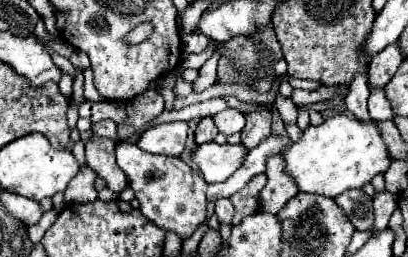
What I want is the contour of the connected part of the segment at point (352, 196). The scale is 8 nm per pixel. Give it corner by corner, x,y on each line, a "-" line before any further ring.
361,188
359,190
347,190
345,194
337,196
335,202
339,208
347,214
355,230
371,230
375,216
373,216
373,198
369,198

